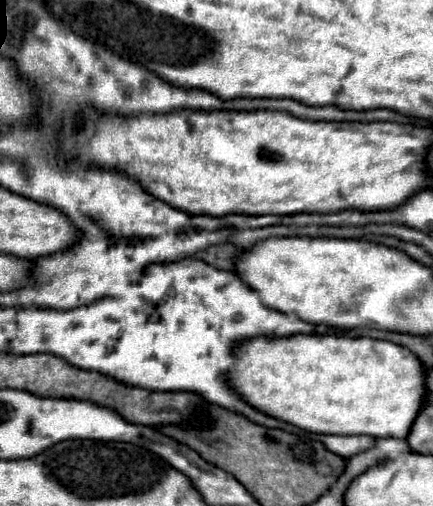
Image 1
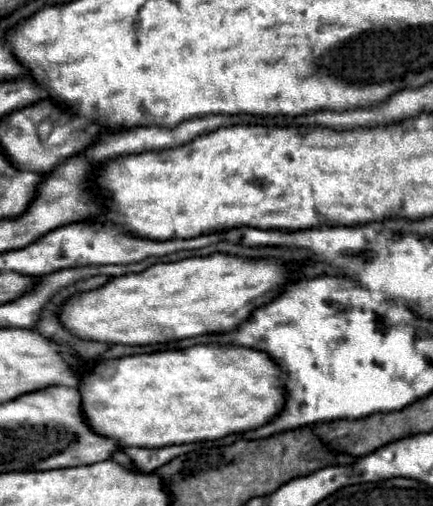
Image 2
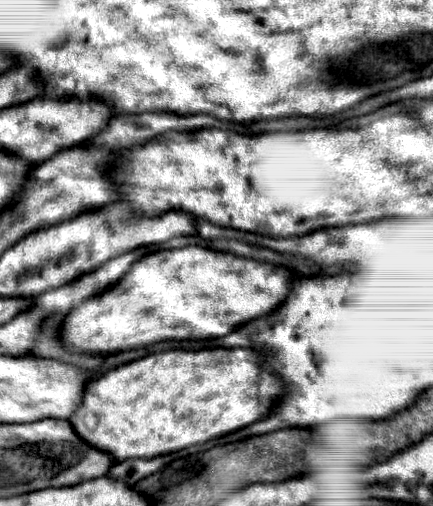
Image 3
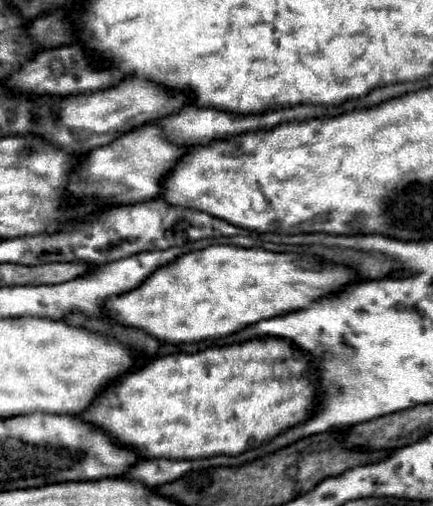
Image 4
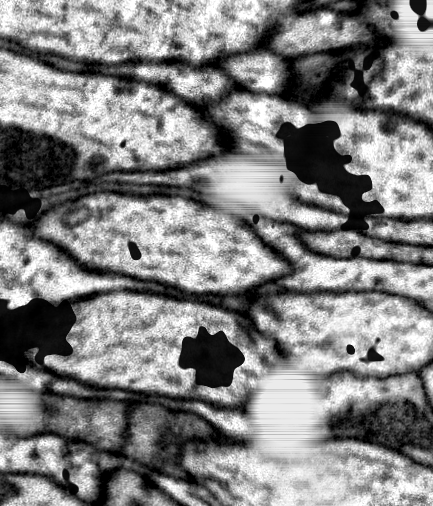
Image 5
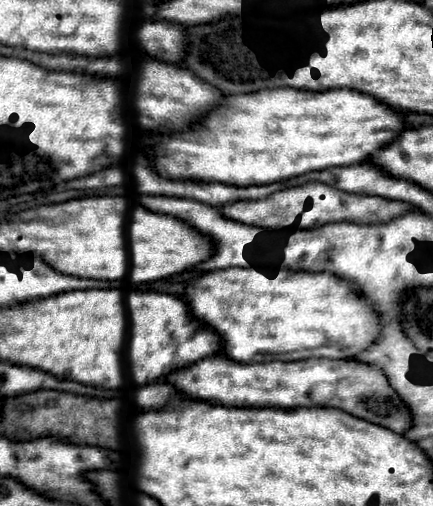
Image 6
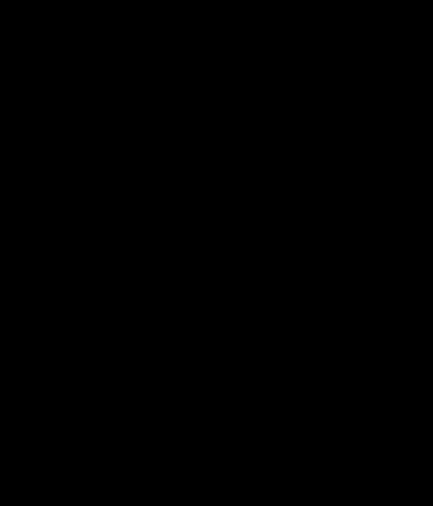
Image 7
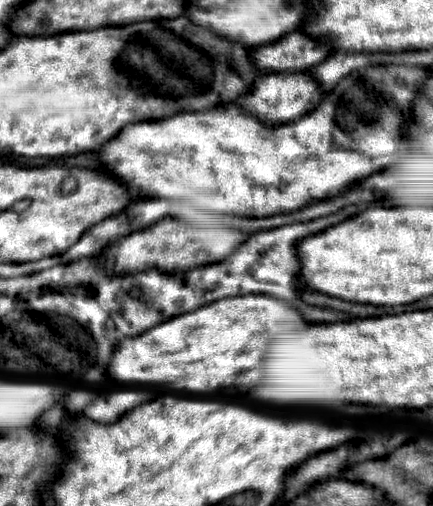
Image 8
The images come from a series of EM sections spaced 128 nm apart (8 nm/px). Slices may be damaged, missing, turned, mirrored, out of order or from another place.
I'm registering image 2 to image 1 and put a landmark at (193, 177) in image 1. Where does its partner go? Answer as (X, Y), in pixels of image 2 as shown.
(285, 195)

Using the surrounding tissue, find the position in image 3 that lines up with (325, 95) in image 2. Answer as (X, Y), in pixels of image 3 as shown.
(273, 109)

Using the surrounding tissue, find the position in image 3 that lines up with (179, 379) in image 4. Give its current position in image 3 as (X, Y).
(177, 373)

